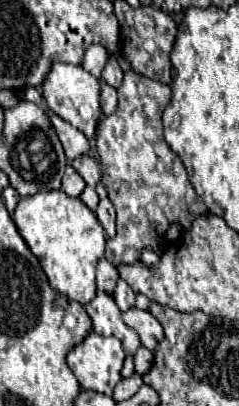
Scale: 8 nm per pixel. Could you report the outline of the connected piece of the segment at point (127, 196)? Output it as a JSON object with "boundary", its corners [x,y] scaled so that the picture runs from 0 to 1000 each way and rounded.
{"boundary":[[[536,175],[494,219],[485,278],[435,288],[410,308],[402,357],[435,416],[427,451],[494,525],[485,579],[444,599],[444,638],[469,653],[577,648],[594,613],[678,628],[695,613],[686,584],[720,549],[787,569],[812,539],[870,530],[870,510],[787,446],[770,401],[686,342],[669,288],[711,244],[703,209]]]}

